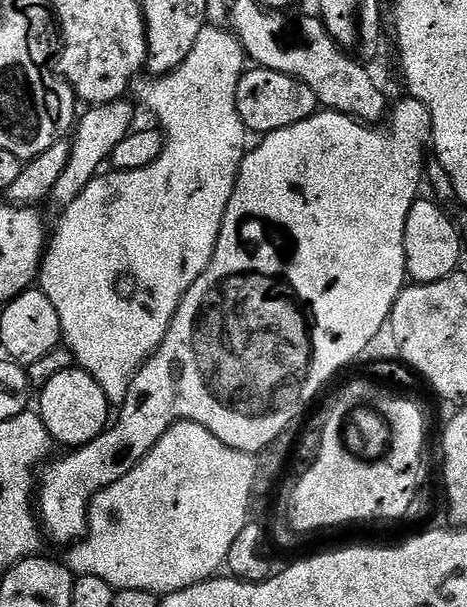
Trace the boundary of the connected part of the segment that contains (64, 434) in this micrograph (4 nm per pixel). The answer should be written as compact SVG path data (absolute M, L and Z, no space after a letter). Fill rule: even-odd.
M72 368L53 376L49 384L37 394L37 413L45 424L48 434L63 448L78 448L89 444L98 434L107 429L113 418L113 406L103 391L103 386L87 368Z

